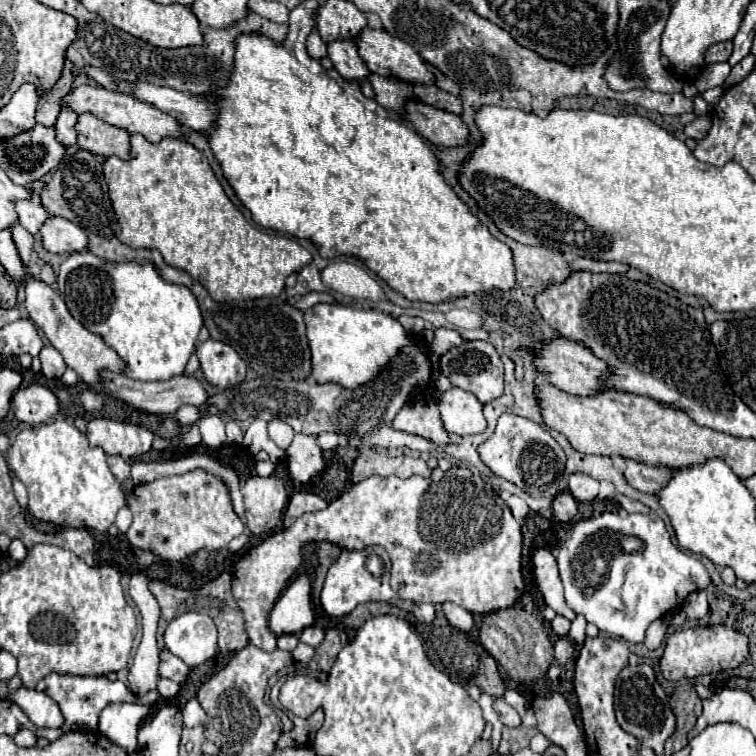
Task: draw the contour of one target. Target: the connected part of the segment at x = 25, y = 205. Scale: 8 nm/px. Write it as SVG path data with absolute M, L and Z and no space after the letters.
M34 195L32 201L18 201L18 217L20 225L32 233L36 239L40 239L40 229L48 221L48 211L40 205L40 199Z

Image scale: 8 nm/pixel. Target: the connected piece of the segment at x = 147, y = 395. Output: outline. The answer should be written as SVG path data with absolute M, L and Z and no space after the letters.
M104 373L104 389L106 389L106 393L134 405L136 409L148 411L148 413L174 413L180 405L200 407L208 399L208 391L204 389L204 383L192 375L188 375L188 377L180 375L180 377L172 377L168 381L136 381L126 375Z

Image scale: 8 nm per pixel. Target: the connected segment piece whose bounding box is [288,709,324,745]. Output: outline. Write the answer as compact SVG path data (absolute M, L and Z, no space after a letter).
M318 709L310 719L298 719L294 715L288 715L294 723L294 729L292 729L292 739L298 741L300 745L310 745L310 741L314 739L314 733L322 727L324 723L324 713Z

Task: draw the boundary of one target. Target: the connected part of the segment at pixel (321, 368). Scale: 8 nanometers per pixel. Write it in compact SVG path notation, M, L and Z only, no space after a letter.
M316 303L304 311L304 323L312 353L310 377L314 377L316 383L336 383L344 389L370 383L396 355L400 355L402 347L416 345L416 339L404 331L398 319L376 309Z

